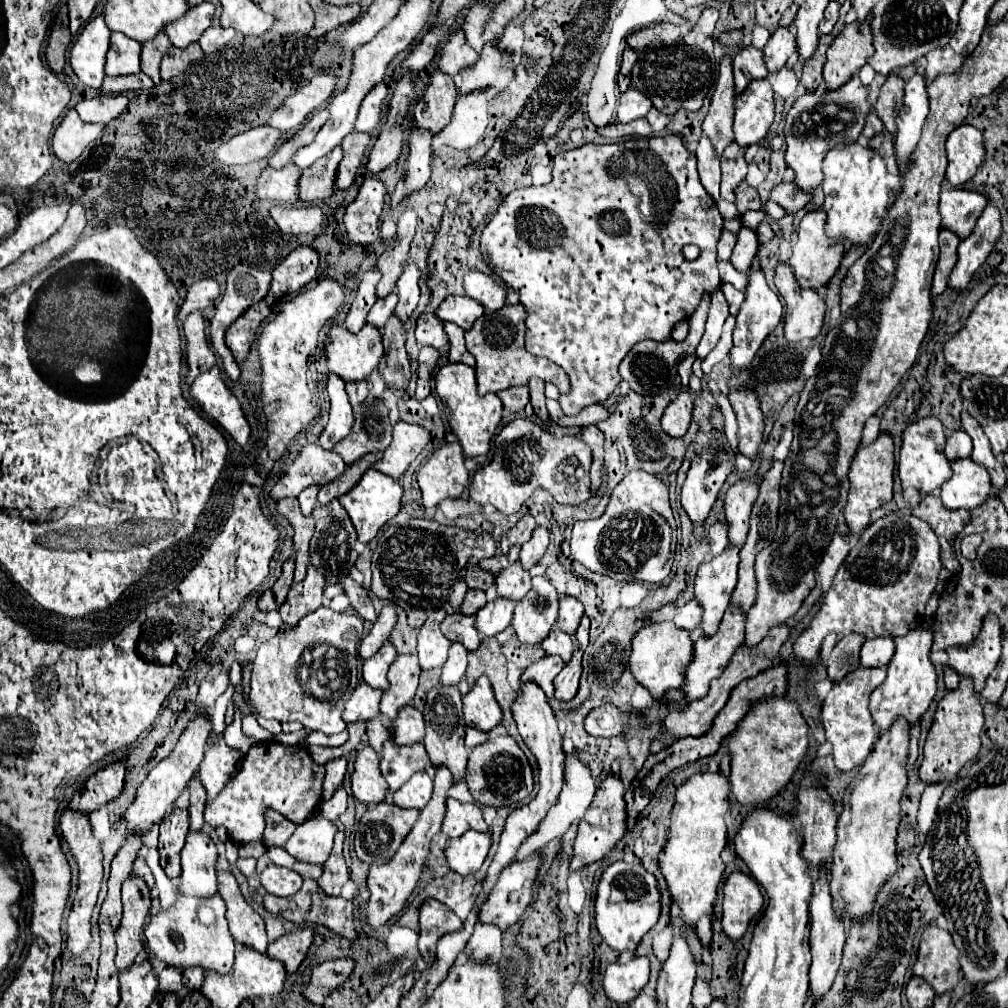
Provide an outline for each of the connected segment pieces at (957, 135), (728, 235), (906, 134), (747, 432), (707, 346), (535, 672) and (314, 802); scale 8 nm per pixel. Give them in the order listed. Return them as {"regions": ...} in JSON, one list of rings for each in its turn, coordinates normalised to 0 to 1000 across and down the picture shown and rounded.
{"regions":[[[[954,123],[938,137],[940,151],[940,167],[938,179],[944,185],[952,185],[960,181],[976,161],[976,133],[974,129]]],[[[716,228],[716,234],[712,238],[712,256],[714,258],[724,258],[724,252],[726,252],[728,242],[730,242],[730,234],[726,230]]],[[[909,71],[899,81],[897,105],[889,115],[891,131],[889,131],[889,157],[893,171],[897,171],[897,159],[901,159],[901,151],[909,147],[913,139],[913,129],[921,115],[921,91],[919,91],[919,77],[917,73]]],[[[726,387],[722,395],[734,423],[734,448],[748,456],[758,429],[758,413],[752,403],[752,393],[744,387]]],[[[712,284],[712,288],[708,288],[706,300],[704,300],[704,312],[702,312],[702,319],[700,319],[700,329],[698,329],[692,345],[690,345],[690,351],[694,355],[702,353],[704,347],[710,343],[720,313],[722,313],[722,300],[718,296],[716,284]]],[[[540,651],[536,653],[534,657],[526,659],[520,669],[518,669],[518,677],[530,677],[534,679],[540,688],[544,692],[550,690],[550,681],[548,681],[548,675],[552,673],[552,669],[560,663],[560,657],[556,655],[556,651]]],[[[256,736],[240,752],[234,770],[224,776],[218,788],[204,798],[202,813],[210,819],[222,819],[228,833],[234,837],[260,835],[262,829],[262,804],[270,802],[292,817],[302,817],[312,812],[315,798],[319,796],[319,776],[321,760],[313,758],[300,738],[282,740],[278,736]]]]}

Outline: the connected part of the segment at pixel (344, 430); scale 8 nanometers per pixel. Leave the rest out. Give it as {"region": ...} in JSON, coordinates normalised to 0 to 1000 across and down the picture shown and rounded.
{"region":[[[325,371],[325,393],[327,393],[329,405],[327,405],[325,421],[317,429],[317,435],[315,435],[319,444],[331,444],[331,440],[335,437],[339,437],[351,421],[349,403],[345,399],[345,391],[341,387],[341,377],[333,371]]]}

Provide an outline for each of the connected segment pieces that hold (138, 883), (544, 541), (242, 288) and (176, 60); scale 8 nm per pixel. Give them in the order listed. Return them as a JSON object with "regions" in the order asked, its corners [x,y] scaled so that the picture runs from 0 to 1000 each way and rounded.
{"regions":[[[[131,867],[129,871],[123,873],[121,897],[123,897],[123,909],[115,923],[115,937],[117,937],[115,958],[119,962],[131,958],[137,944],[143,940],[141,923],[149,907],[149,881],[141,871]]],[[[534,522],[528,530],[528,534],[518,540],[518,546],[516,546],[516,560],[520,565],[526,565],[542,548],[544,544],[544,526],[540,522]]],[[[242,262],[232,264],[232,266],[226,270],[226,282],[224,282],[222,294],[220,294],[218,302],[214,304],[212,313],[208,315],[208,325],[206,325],[206,327],[208,327],[208,341],[210,341],[210,345],[214,347],[214,351],[220,355],[220,367],[222,367],[222,371],[224,371],[230,379],[236,377],[238,365],[236,365],[236,361],[230,357],[230,349],[226,349],[226,343],[224,343],[224,337],[222,337],[222,329],[224,329],[224,325],[226,325],[242,308],[246,308],[248,304],[256,302],[256,300],[264,294],[264,290],[266,290],[266,286],[268,286],[268,278],[270,278],[268,270],[260,270],[260,268],[254,268],[254,266],[250,266],[250,264],[242,264]]],[[[190,42],[190,44],[185,46],[185,48],[169,46],[167,52],[163,54],[161,65],[159,65],[159,75],[161,75],[161,79],[169,79],[171,75],[179,73],[188,62],[198,60],[200,56],[202,56],[202,52],[198,50],[198,46],[196,46],[194,42]]]]}

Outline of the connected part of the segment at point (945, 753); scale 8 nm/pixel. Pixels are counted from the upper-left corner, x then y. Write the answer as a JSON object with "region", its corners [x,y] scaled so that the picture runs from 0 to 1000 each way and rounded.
{"region":[[[958,671],[952,675],[948,685],[940,685],[938,690],[931,696],[927,718],[921,726],[919,738],[917,738],[917,752],[913,760],[913,772],[917,776],[937,776],[937,774],[948,774],[950,766],[966,754],[966,750],[972,744],[972,724],[976,720],[976,708],[970,694],[970,688],[966,687],[964,673]]]}

